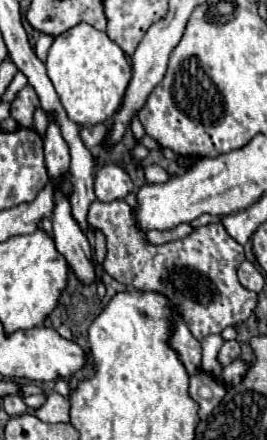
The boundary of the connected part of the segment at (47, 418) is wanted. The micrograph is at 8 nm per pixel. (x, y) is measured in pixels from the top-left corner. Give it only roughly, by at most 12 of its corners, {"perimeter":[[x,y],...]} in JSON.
{"perimeter":[[52,391],[34,411],[44,423],[68,423],[68,397]]}

